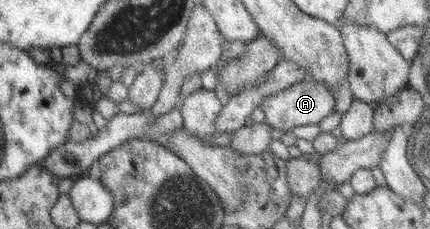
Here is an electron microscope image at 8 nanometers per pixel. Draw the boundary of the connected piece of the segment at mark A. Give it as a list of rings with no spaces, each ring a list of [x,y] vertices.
[[[303,80],[283,92],[268,95],[260,107],[265,113],[264,122],[274,130],[285,133],[300,125],[316,125],[322,123],[323,119],[330,119],[330,115],[336,111],[336,95],[325,83],[308,83]]]

